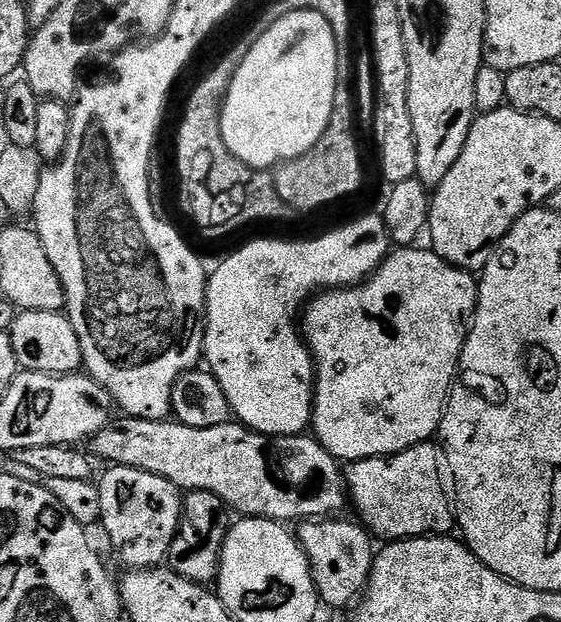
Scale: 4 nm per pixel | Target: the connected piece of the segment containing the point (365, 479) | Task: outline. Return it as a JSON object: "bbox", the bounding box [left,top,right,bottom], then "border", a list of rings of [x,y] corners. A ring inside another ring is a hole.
{"bbox":[345,443,457,542],"border":[[[434,443],[414,444],[396,456],[374,456],[368,460],[357,460],[348,463],[345,468],[345,491],[350,503],[355,503],[359,511],[358,519],[364,528],[376,537],[384,536],[387,542],[406,540],[417,536],[442,536],[452,531],[457,517],[449,503],[449,492],[443,489],[443,476],[439,473],[441,468],[441,452]]]}

